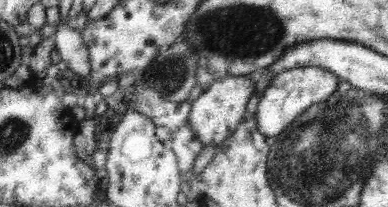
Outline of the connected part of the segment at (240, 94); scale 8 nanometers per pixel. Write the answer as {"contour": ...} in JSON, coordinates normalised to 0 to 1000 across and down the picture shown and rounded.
{"contour":[[[575,367],[549,396],[534,435],[495,488],[485,585],[495,609],[497,657],[518,676],[531,710],[562,705],[639,570],[637,498],[657,440],[657,391],[647,367]]]}

